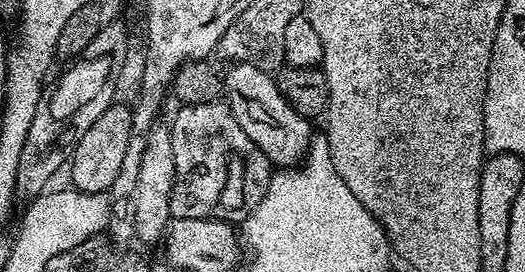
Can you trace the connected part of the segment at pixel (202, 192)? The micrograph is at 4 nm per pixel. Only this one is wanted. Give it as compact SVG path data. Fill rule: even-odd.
M225 100L182 105L174 121L169 122L170 138L172 139L172 159L176 159L176 173L170 199L171 218L204 219L211 217L217 221L231 223L241 222L250 212L246 210L246 189L250 191L250 206L255 207L264 199L266 188L270 182L272 166L270 160L244 135L240 123L232 115L229 104Z

